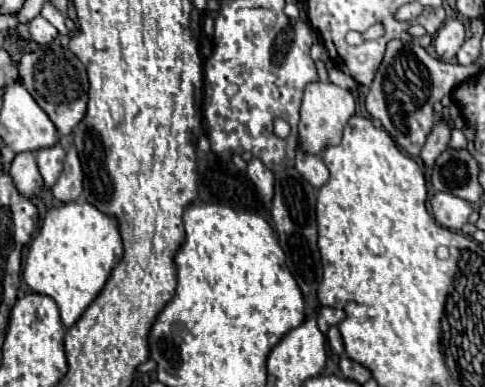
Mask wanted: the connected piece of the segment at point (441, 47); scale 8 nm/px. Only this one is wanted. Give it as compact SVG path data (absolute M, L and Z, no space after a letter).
M451 20L447 24L443 24L443 28L437 30L435 34L435 52L437 56L445 58L445 60L451 60L455 58L457 50L461 48L461 44L465 42L465 24L459 22L459 20Z

